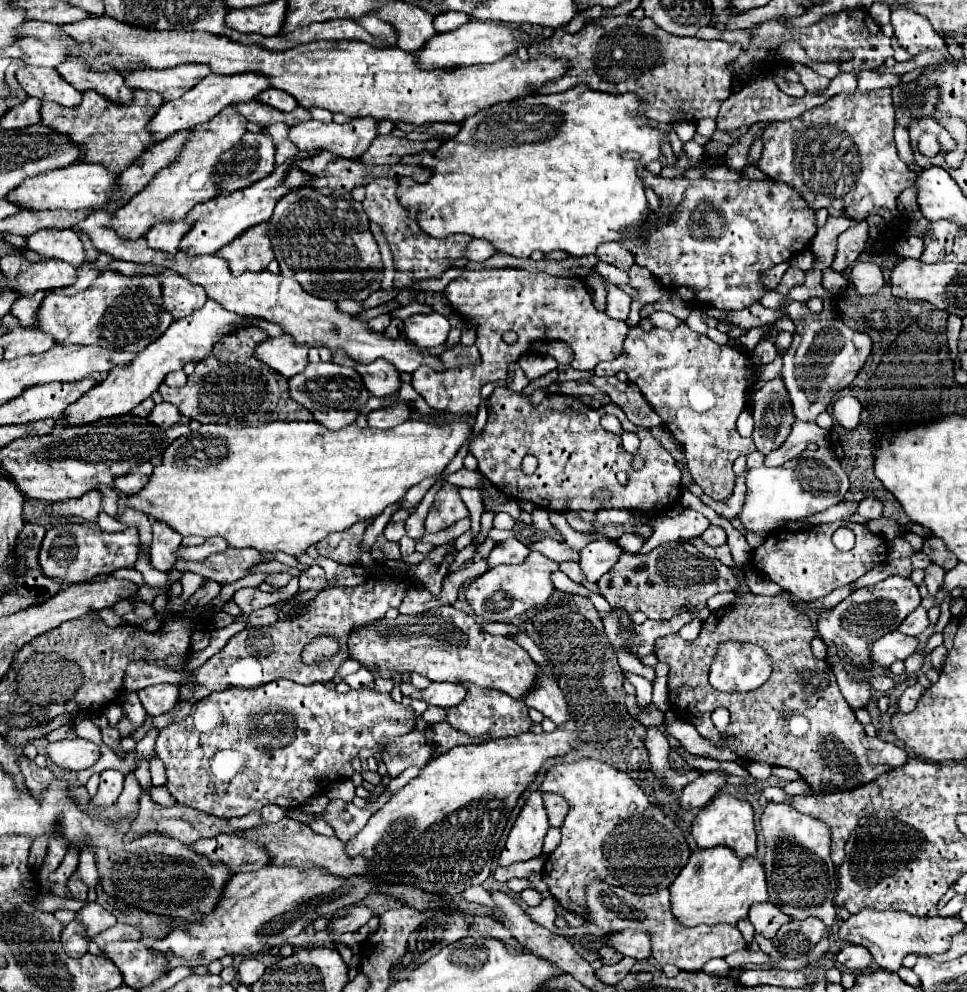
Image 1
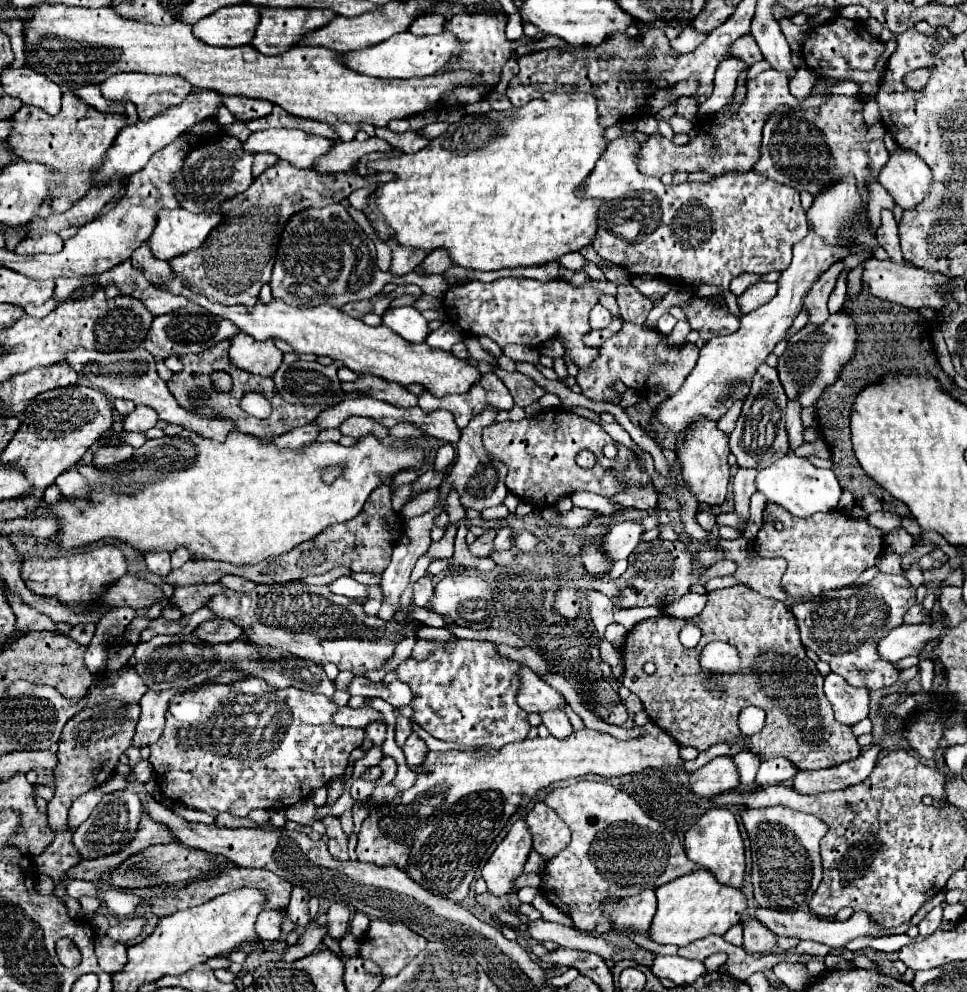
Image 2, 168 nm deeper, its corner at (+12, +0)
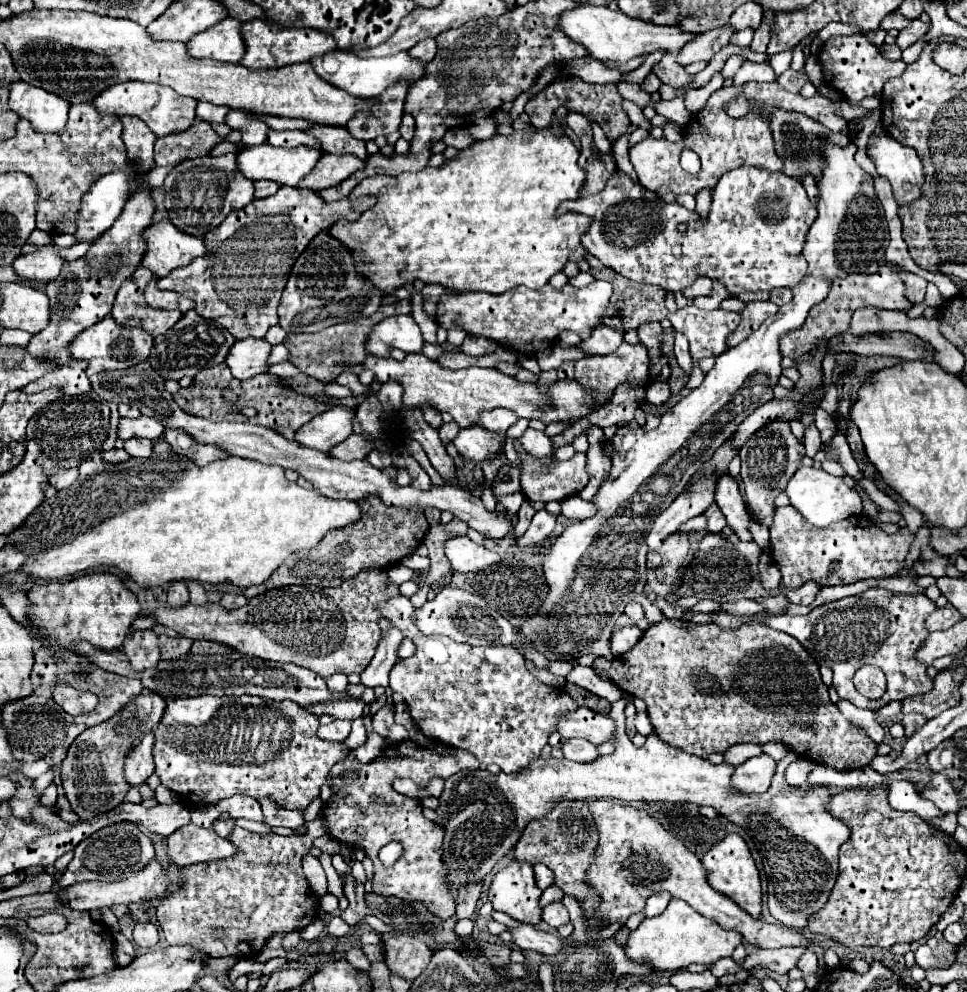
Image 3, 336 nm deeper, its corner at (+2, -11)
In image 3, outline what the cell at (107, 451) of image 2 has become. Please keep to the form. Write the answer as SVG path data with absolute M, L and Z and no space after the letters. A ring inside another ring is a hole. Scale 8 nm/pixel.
M113 448L108 451L102 451L102 459L106 463L122 463L122 461L128 461L130 455L124 449Z

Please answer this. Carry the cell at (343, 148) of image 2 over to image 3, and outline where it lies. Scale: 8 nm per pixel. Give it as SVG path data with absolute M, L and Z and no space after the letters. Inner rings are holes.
M322 153L318 159L318 165L298 183L298 189L312 189L312 191L322 191L328 187L334 187L348 179L352 173L362 169L364 161L358 157L350 155L332 155L332 153Z

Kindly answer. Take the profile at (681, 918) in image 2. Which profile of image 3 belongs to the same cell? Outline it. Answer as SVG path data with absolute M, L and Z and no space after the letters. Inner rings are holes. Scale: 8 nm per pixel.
M672 899L662 915L654 919L644 919L638 929L630 933L624 951L630 961L650 965L652 973L658 975L676 973L680 969L686 969L690 963L714 963L722 957L730 957L740 943L740 933L722 931L718 923L702 917L690 905L684 905L680 899Z

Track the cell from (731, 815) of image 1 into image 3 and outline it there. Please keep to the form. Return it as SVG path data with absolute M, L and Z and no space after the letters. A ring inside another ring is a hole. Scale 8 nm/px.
M732 833L724 841L714 845L704 855L702 863L708 871L708 885L710 887L714 887L718 893L730 897L736 905L740 905L754 919L760 917L760 913L762 913L762 889L760 889L760 881L758 881L758 867L750 855L746 841L740 835Z

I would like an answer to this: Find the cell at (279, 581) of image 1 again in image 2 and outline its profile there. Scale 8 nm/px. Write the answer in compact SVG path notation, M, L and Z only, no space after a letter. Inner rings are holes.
M224 576L224 578L220 578L220 584L224 584L230 590L236 590L236 592L248 592L248 590L256 588L256 582L246 580L242 576Z

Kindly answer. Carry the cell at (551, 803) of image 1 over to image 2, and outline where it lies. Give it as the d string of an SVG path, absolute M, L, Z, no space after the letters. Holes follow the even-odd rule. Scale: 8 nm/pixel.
M538 800L534 808L528 812L526 824L534 838L534 850L544 860L556 856L570 842L568 826L564 826L560 816L542 800Z

